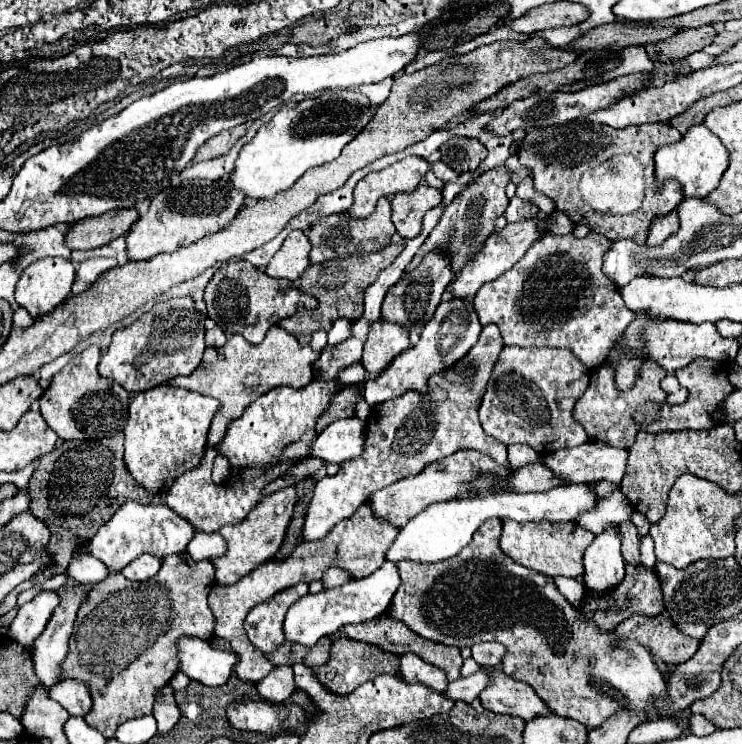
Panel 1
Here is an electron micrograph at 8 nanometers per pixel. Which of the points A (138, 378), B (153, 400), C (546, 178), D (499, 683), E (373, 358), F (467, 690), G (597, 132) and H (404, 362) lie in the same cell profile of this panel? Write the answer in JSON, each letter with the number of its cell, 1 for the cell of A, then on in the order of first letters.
{"A":1,"B":2,"C":3,"D":4,"E":5,"F":6,"G":3,"H":7}

